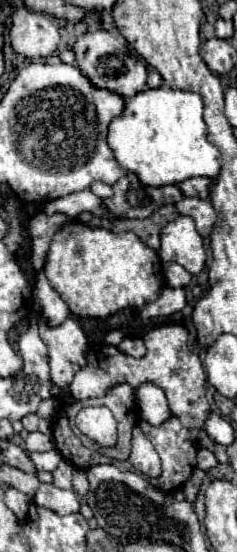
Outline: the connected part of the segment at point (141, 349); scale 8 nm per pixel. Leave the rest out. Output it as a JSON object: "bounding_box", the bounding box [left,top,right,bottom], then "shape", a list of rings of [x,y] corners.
{"bounding_box":[119,338,145,358],"shape":[[[123,338],[123,342],[119,344],[119,350],[133,358],[141,358],[145,354],[145,346],[143,346],[141,338]]]}

